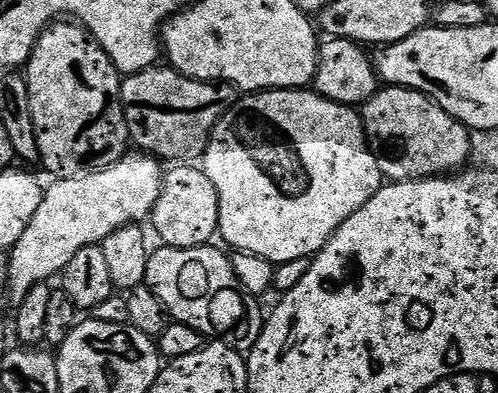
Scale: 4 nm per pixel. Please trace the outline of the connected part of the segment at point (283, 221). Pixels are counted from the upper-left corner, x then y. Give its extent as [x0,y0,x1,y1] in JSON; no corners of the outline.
[200,90,384,266]

